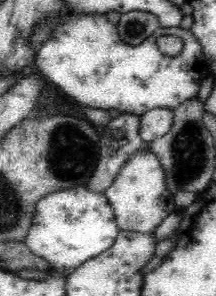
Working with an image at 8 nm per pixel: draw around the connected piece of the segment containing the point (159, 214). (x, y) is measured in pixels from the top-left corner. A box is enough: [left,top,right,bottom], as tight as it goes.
[105,152,177,232]

